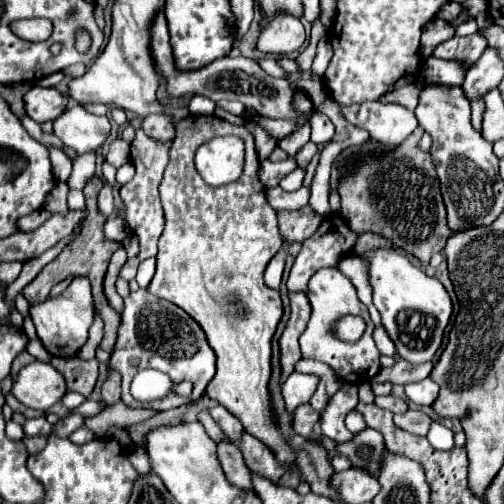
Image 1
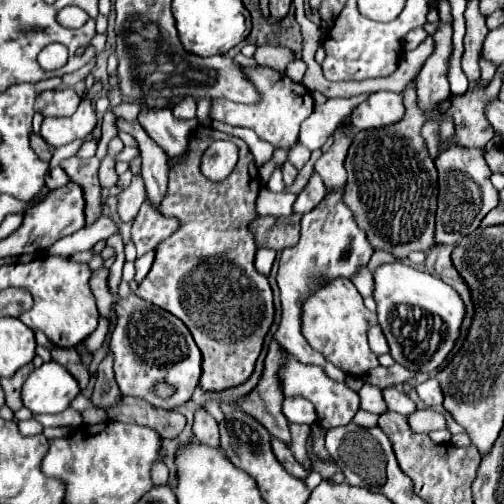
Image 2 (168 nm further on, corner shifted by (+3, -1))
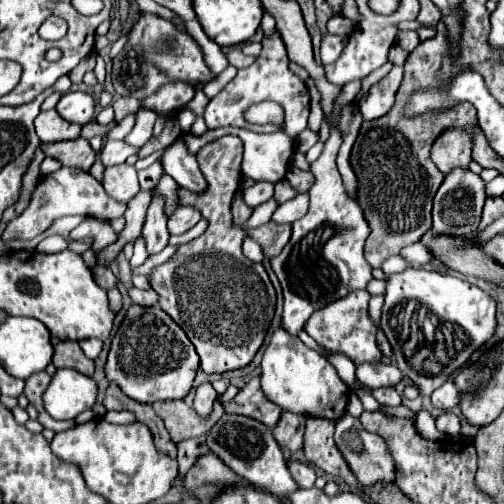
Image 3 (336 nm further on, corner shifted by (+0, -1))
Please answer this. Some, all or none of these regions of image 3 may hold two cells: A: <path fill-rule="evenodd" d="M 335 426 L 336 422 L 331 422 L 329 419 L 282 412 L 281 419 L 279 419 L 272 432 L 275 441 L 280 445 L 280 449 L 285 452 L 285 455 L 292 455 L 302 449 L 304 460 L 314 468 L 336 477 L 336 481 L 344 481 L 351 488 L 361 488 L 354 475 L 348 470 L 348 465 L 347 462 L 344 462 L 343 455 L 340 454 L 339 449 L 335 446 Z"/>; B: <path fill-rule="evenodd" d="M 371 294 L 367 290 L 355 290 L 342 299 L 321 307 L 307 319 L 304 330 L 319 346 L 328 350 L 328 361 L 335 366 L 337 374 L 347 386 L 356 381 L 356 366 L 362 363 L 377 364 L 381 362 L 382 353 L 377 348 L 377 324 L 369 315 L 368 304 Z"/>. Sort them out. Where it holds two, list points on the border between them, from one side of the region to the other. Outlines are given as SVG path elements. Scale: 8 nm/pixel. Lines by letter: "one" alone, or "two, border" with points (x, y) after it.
A: two, border (307, 416), (305, 419), (302, 448)
B: two, border (328, 352), (342, 353), (356, 365)

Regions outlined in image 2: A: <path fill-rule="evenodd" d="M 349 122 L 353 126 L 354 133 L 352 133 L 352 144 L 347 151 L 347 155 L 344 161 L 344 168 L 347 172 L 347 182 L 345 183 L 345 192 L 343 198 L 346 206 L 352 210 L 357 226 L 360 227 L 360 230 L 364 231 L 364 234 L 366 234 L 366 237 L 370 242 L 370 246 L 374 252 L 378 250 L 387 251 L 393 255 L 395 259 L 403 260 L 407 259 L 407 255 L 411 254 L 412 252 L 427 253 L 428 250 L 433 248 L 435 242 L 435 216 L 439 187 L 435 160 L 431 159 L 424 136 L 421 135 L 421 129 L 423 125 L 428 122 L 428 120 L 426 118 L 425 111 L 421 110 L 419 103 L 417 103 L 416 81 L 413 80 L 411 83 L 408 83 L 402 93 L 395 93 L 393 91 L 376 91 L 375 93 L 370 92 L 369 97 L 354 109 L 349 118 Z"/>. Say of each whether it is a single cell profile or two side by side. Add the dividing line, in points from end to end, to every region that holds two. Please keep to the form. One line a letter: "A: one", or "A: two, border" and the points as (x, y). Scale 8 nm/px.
A: two, border (401, 93), (404, 111), (398, 121), (371, 129), (357, 129), (354, 131)

